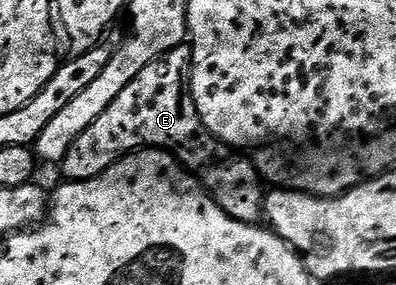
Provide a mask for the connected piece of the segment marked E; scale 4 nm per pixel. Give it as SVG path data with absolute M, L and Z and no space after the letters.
M182 46L146 66L139 78L135 78L135 82L131 82L131 86L127 86L127 90L123 90L123 94L119 94L119 98L115 98L115 102L111 102L111 106L107 106L107 110L103 110L103 114L83 130L83 134L79 134L61 160L59 171L69 182L90 180L103 175L113 164L137 154L140 148L162 148L177 156L183 167L201 175L202 182L210 188L208 191L213 201L232 220L253 224L256 216L258 219L263 212L262 185L237 164L228 164L225 160L213 164L209 157L210 141L203 135L192 99L187 98L187 69L190 64L190 49Z

